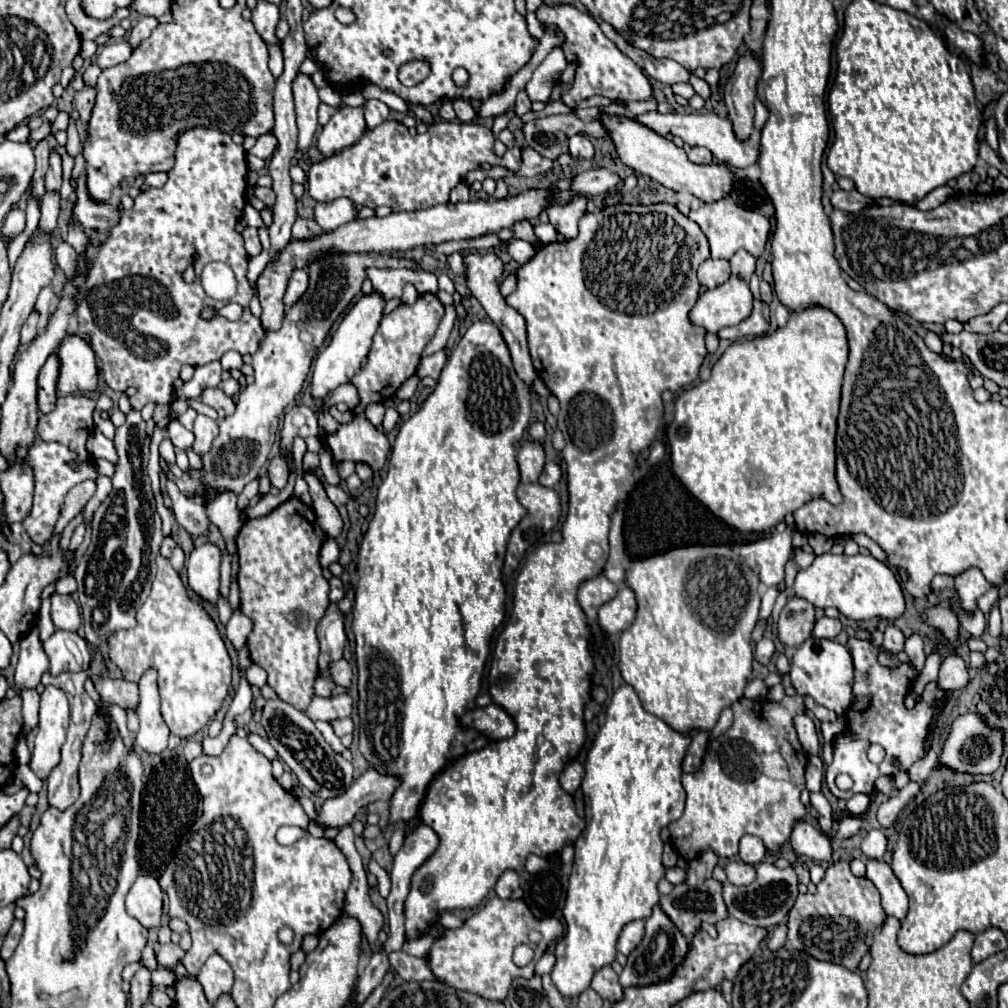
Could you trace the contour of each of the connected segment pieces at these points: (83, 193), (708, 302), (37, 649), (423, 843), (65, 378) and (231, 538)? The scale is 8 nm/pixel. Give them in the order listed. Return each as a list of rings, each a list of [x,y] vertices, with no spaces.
[[[82,173],[76,185],[76,201],[72,209],[72,219],[84,229],[88,245],[94,249],[102,247],[110,239],[110,233],[116,227],[120,215],[122,215],[120,203],[118,207],[114,207],[112,203],[102,203],[90,197],[86,189],[86,173]]]
[[[730,275],[726,283],[700,295],[690,319],[706,331],[718,333],[722,327],[738,325],[740,321],[748,319],[752,305],[754,297],[748,283],[738,275]]]
[[[32,627],[20,641],[20,659],[16,665],[14,685],[20,689],[36,687],[40,683],[42,673],[48,669],[48,655],[40,641],[38,627]]]
[[[418,825],[414,827],[412,831],[408,831],[406,839],[404,839],[404,845],[400,847],[400,851],[394,855],[394,861],[392,861],[392,871],[390,871],[390,877],[392,877],[392,891],[388,895],[388,917],[390,917],[390,935],[384,943],[384,949],[386,951],[398,951],[404,943],[404,935],[406,935],[406,927],[404,927],[404,899],[410,891],[410,875],[432,855],[434,847],[438,845],[438,837],[436,833],[428,827],[428,825]]]
[[[68,331],[60,341],[60,347],[54,351],[54,355],[60,361],[58,391],[62,391],[62,395],[96,389],[96,355],[80,335]]]
[[[222,493],[222,495],[210,495],[206,513],[210,521],[220,529],[224,541],[226,541],[226,551],[230,555],[236,553],[236,535],[244,521],[240,519],[240,509],[236,505],[236,495],[234,493]]]

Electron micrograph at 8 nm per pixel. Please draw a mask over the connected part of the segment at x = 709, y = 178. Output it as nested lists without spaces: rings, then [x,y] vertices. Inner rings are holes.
[[[602,117],[602,123],[608,129],[612,141],[616,143],[616,149],[618,149],[622,163],[640,175],[652,177],[654,181],[658,181],[666,189],[690,191],[700,201],[714,203],[714,201],[720,201],[724,195],[728,195],[732,191],[732,187],[736,185],[734,173],[728,169],[726,163],[696,165],[686,157],[684,149],[678,149],[672,141],[660,137],[658,133],[650,131],[648,127],[642,127],[640,123],[634,123],[626,117],[610,117],[610,119]]]

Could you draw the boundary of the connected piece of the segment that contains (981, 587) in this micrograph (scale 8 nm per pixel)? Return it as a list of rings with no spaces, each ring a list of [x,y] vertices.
[[[970,569],[970,571],[964,571],[962,575],[956,577],[956,583],[954,583],[958,595],[960,595],[960,607],[968,609],[968,611],[974,611],[976,609],[976,599],[980,595],[984,595],[992,585],[984,579],[984,575],[978,571],[978,569]]]

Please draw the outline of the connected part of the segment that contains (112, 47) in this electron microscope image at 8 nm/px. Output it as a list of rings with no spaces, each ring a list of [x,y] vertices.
[[[112,41],[112,43],[106,43],[100,51],[98,51],[98,57],[96,57],[96,65],[100,69],[108,69],[108,67],[114,67],[122,61],[126,61],[132,53],[132,47],[126,43],[126,41]]]

